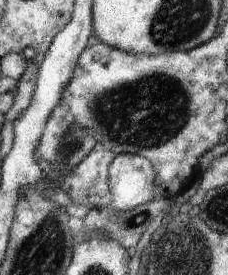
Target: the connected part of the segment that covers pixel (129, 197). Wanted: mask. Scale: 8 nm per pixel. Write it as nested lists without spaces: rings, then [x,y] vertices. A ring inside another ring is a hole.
[[[122,153],[111,161],[108,185],[112,196],[109,206],[115,213],[121,214],[140,205],[145,205],[151,200],[157,200],[157,197],[155,197],[155,169],[153,169],[152,163],[148,158],[137,154]]]

